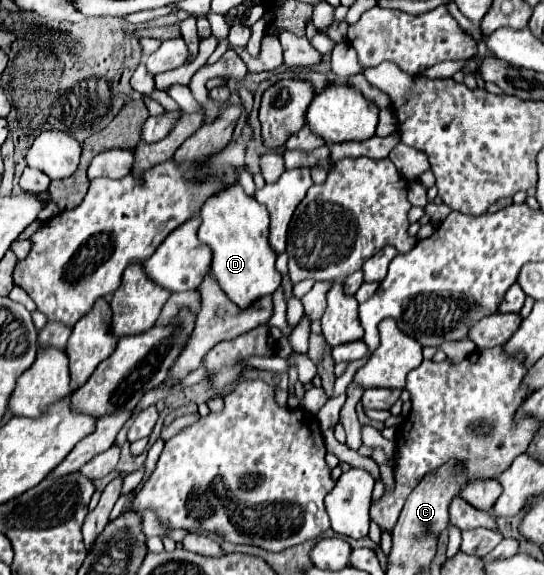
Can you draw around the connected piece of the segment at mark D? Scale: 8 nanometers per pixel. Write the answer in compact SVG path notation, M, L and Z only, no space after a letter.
M239 183L211 195L203 203L199 217L199 241L213 251L211 271L235 305L247 307L259 297L271 295L281 285L281 273L275 269L277 255L267 243L269 213L255 197L247 195Z

